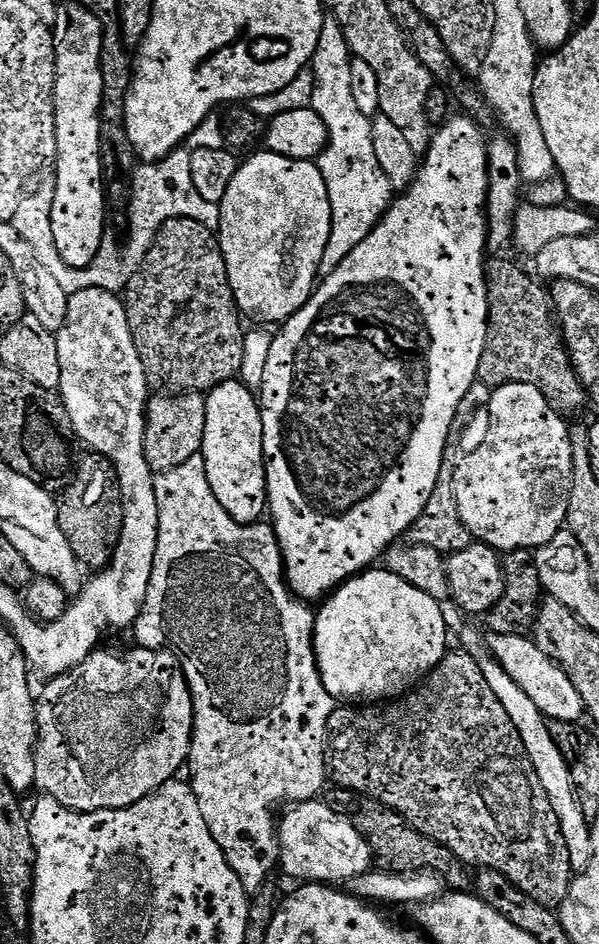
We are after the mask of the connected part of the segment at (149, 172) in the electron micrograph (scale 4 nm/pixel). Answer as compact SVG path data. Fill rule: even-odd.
M181 146L170 153L165 160L155 162L144 162L131 169L132 175L132 201L128 204L128 241L120 245L112 237L112 234L105 235L102 246L85 268L71 268L62 262L58 254L58 246L54 246L54 230L50 226L50 210L52 209L52 190L45 186L41 192L25 195L18 206L18 214L10 221L30 242L32 254L50 275L58 281L58 286L67 292L81 292L97 288L103 292L113 294L123 293L128 283L138 274L146 254L154 246L156 235L159 234L161 226L174 218L190 218L194 222L202 222L206 227L216 230L220 227L220 206L214 202L206 202L198 189L194 187L194 174L190 174L190 158L192 152L187 147Z

